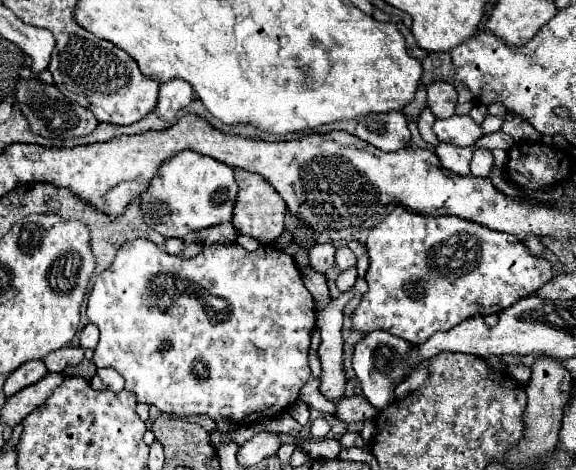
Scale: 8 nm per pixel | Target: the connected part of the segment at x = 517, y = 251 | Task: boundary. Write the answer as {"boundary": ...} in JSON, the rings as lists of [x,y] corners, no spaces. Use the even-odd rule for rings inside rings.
{"boundary":[[[395,207],[367,237],[369,293],[361,297],[353,313],[353,327],[359,333],[383,329],[409,343],[427,341],[437,331],[447,331],[473,315],[501,313],[519,299],[533,295],[541,285],[551,281],[553,265],[545,257],[529,253],[523,241],[509,233],[485,229],[467,219],[417,215],[407,207]]]}

